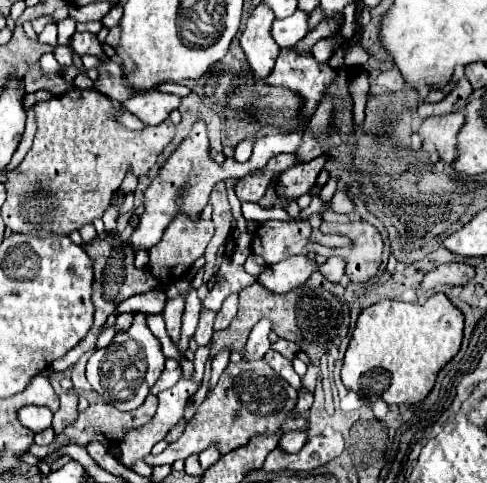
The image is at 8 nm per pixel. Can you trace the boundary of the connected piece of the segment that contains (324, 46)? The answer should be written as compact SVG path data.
M337 33L331 37L318 41L312 47L312 55L314 55L314 58L317 61L320 63L325 63L328 59L330 59L330 55L332 55L332 47L334 46L334 39L336 38L345 42L345 39L340 35L340 33Z

